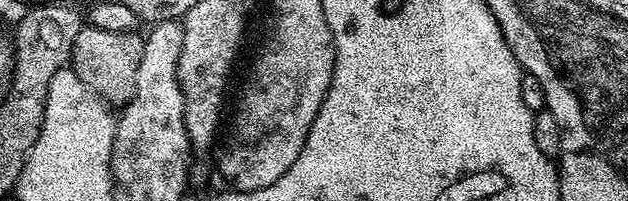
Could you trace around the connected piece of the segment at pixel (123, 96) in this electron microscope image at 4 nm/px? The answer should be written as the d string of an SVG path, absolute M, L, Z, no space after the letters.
M85 25L72 45L70 68L99 98L113 107L123 107L134 96L138 64L142 64L144 38L139 33L106 32L102 28Z

